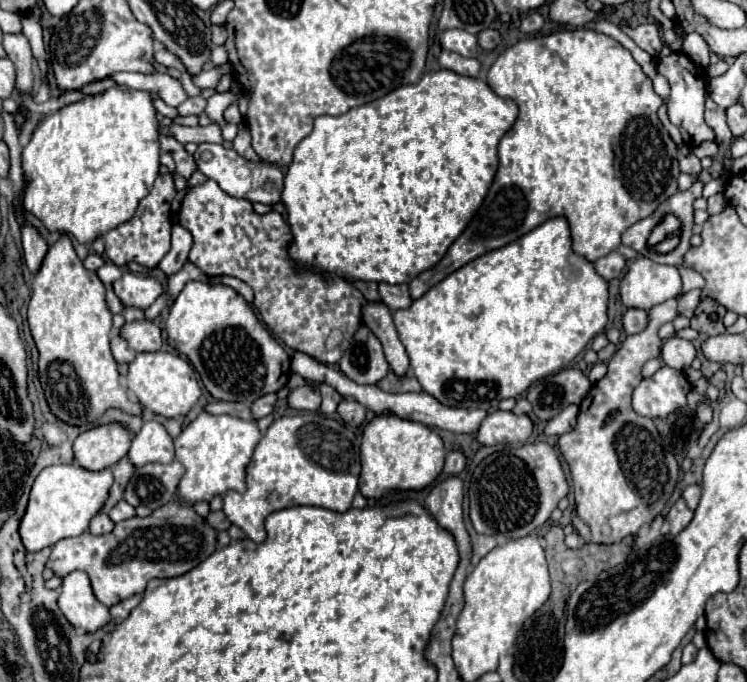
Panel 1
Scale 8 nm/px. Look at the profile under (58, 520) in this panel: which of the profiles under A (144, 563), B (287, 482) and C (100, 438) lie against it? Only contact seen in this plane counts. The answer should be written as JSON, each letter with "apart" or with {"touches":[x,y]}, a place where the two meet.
{"A":{"touches":[68,537]},"B":"apart","C":{"touches":[91,470]}}

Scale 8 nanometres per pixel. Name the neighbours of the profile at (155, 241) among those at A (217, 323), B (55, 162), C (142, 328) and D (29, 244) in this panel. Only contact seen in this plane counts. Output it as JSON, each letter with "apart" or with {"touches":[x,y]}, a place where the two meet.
{"A":"apart","B":{"touches":[136,207]},"C":"apart","D":"apart"}

